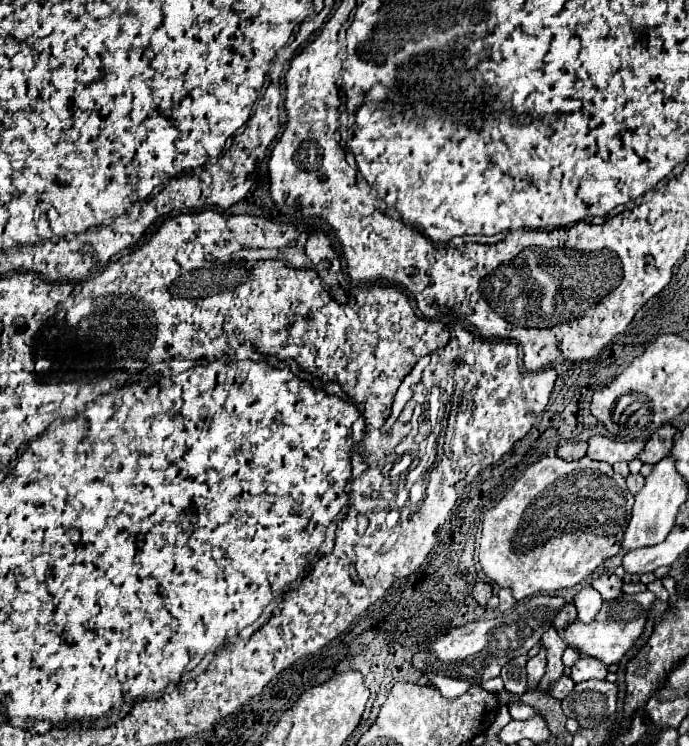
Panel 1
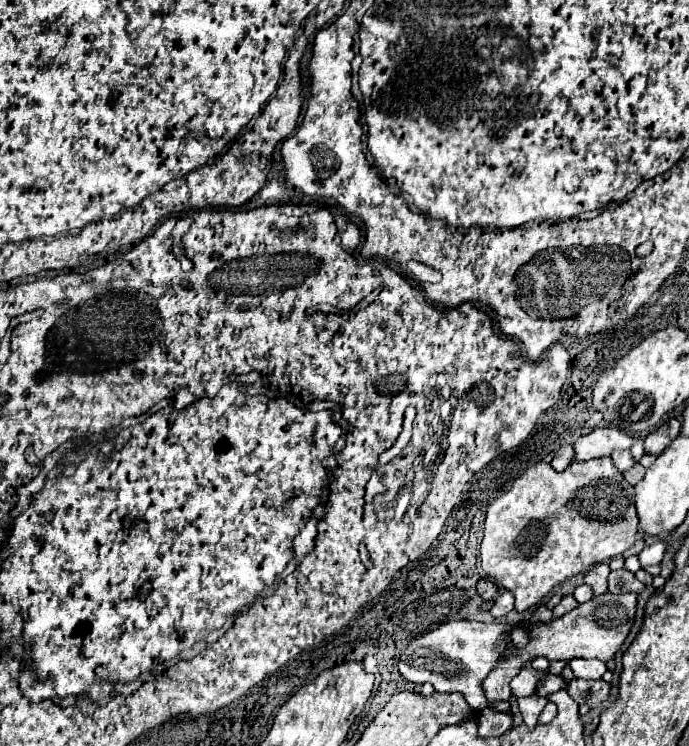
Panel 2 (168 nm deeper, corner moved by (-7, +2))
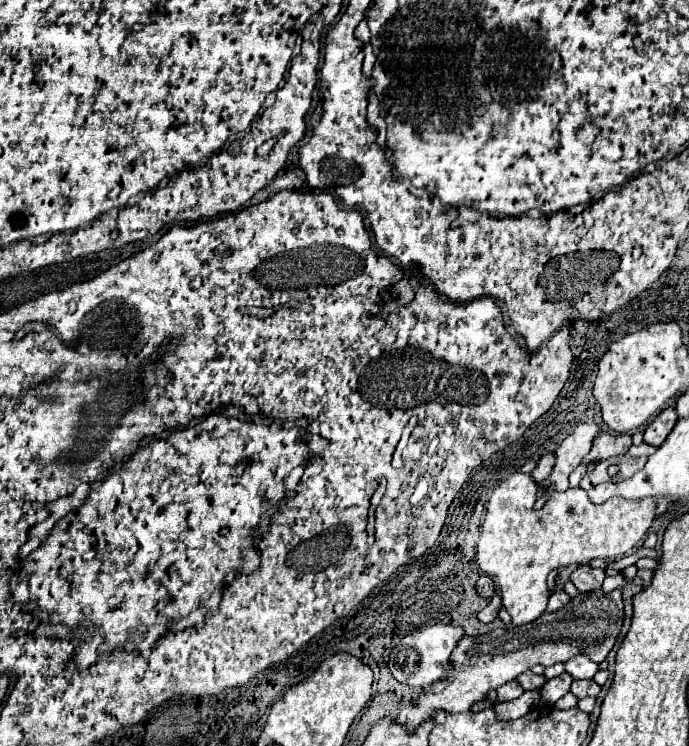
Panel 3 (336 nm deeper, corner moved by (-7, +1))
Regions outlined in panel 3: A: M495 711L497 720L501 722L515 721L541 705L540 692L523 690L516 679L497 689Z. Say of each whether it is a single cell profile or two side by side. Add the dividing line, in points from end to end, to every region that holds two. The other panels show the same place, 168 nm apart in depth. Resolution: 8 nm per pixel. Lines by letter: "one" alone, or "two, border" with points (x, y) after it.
A: two, border (524, 690), (511, 700), (498, 701), (496, 703)

